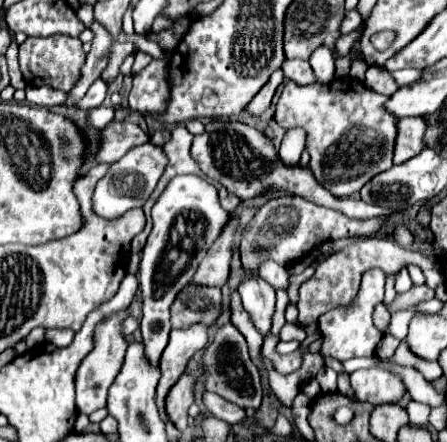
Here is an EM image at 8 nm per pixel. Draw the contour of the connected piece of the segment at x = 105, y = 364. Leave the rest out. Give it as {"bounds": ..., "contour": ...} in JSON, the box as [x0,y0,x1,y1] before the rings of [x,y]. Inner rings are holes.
{"bounds":[75,311,129,415],"contour":[[[129,311],[111,315],[107,321],[101,323],[101,327],[95,331],[95,347],[93,351],[83,359],[83,363],[77,369],[75,377],[75,387],[77,387],[77,409],[85,415],[91,415],[97,409],[107,407],[107,391],[117,377],[121,365],[123,365],[123,355],[127,349],[127,341],[121,335],[121,323],[123,319],[129,317]]]}

